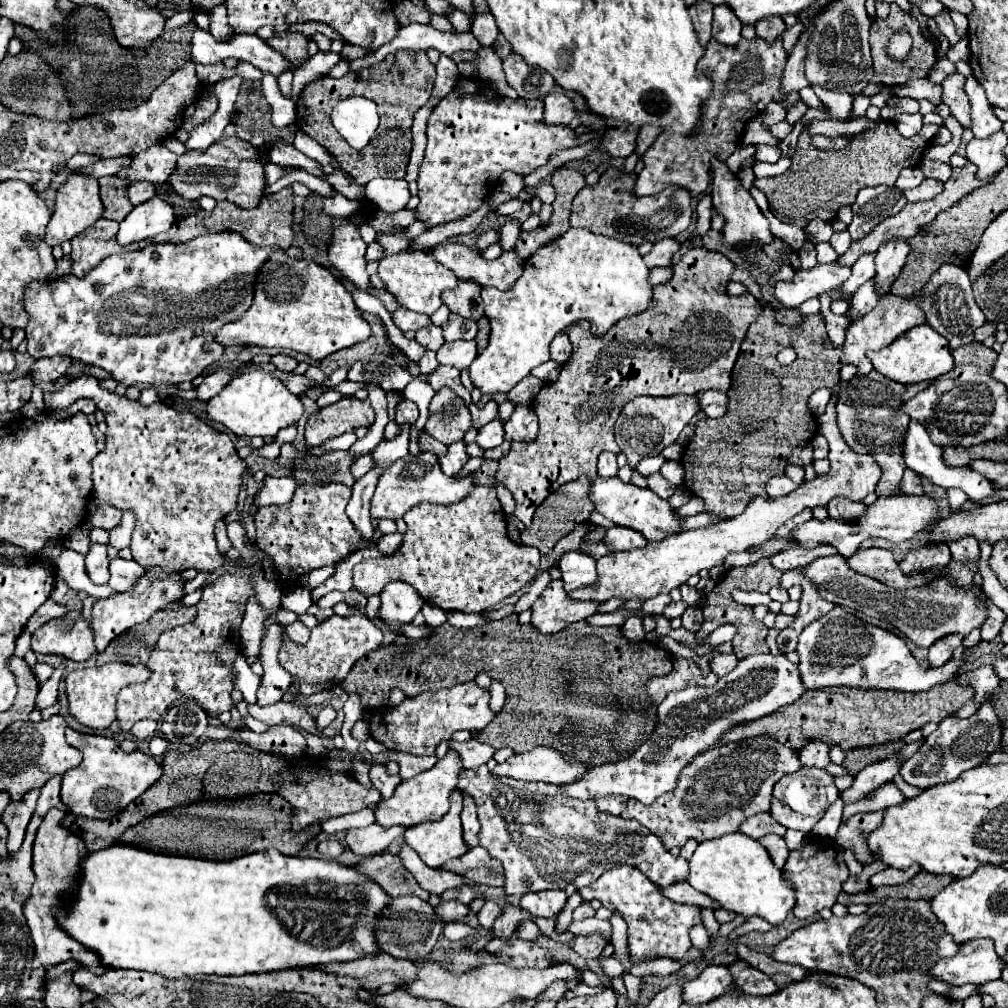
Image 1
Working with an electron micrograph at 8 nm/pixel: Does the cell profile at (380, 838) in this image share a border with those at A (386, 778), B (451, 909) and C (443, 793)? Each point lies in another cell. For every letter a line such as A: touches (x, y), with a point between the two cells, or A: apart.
A: apart
B: apart
C: touches (391, 826)

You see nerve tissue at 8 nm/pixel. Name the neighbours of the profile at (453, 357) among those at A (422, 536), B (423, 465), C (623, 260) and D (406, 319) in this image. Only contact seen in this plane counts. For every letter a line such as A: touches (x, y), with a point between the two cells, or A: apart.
A: apart
B: apart
C: touches (472, 361)
D: apart

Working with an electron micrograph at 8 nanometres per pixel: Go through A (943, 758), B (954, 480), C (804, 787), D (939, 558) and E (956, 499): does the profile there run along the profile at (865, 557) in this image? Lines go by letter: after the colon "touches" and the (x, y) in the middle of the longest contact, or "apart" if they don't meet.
A: apart
B: apart
C: apart
D: touches (915, 574)
E: apart

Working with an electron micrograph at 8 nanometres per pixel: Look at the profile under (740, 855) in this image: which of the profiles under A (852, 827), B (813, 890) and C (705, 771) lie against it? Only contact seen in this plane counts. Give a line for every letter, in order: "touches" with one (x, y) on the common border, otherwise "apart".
A: apart
B: touches (790, 886)
C: touches (718, 837)

